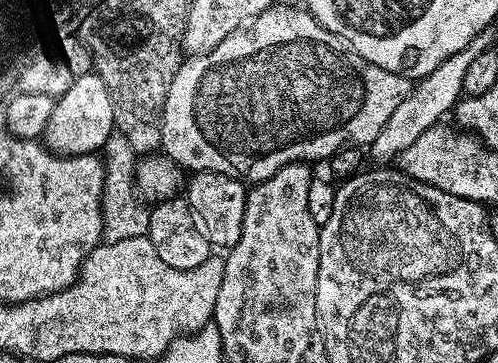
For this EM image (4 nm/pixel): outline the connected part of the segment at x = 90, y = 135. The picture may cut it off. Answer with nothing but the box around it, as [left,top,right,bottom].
[42,72,115,154]

